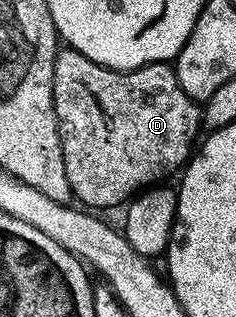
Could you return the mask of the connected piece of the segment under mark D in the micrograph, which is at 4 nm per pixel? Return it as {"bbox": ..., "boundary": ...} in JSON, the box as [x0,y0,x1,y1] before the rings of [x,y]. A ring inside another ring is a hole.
{"bbox":[53,48,201,211],"boundary":[[[60,48],[53,67],[53,103],[69,187],[74,200],[91,211],[122,206],[140,191],[166,182],[163,180],[170,173],[178,174],[192,156],[193,146],[201,133],[200,106],[181,91],[175,70],[167,63],[120,71],[93,63],[93,59],[81,55],[76,49]]]}

